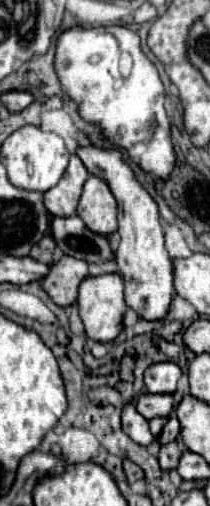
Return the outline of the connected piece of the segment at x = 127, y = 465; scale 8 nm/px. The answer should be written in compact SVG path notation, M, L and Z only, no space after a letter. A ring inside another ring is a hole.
M129 458L123 460L123 470L125 470L125 476L127 476L127 482L129 482L129 484L133 484L135 480L141 480L141 478L143 478L141 468L139 468L137 464L133 464Z

